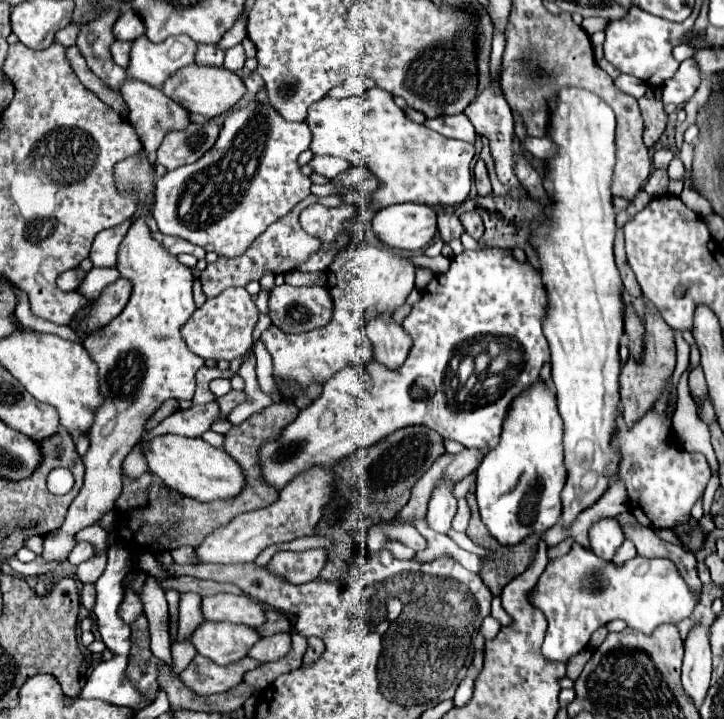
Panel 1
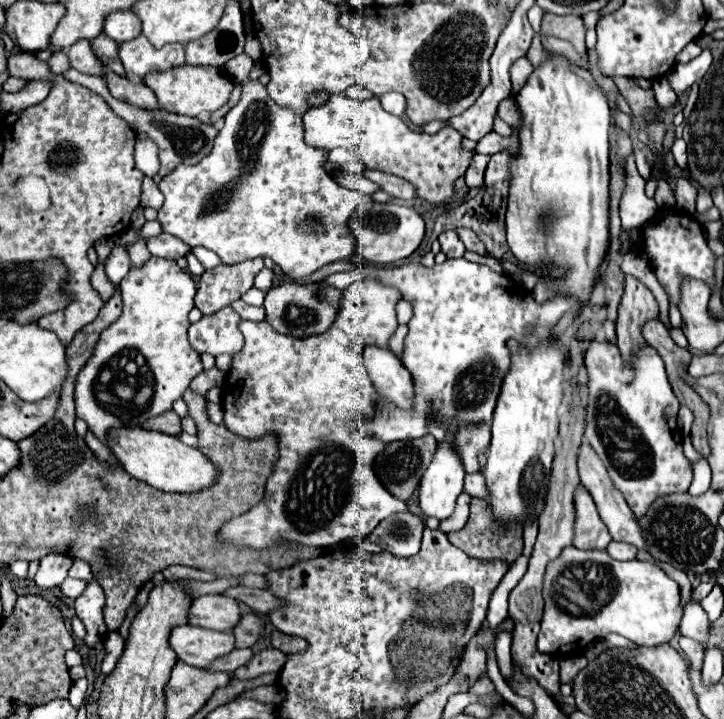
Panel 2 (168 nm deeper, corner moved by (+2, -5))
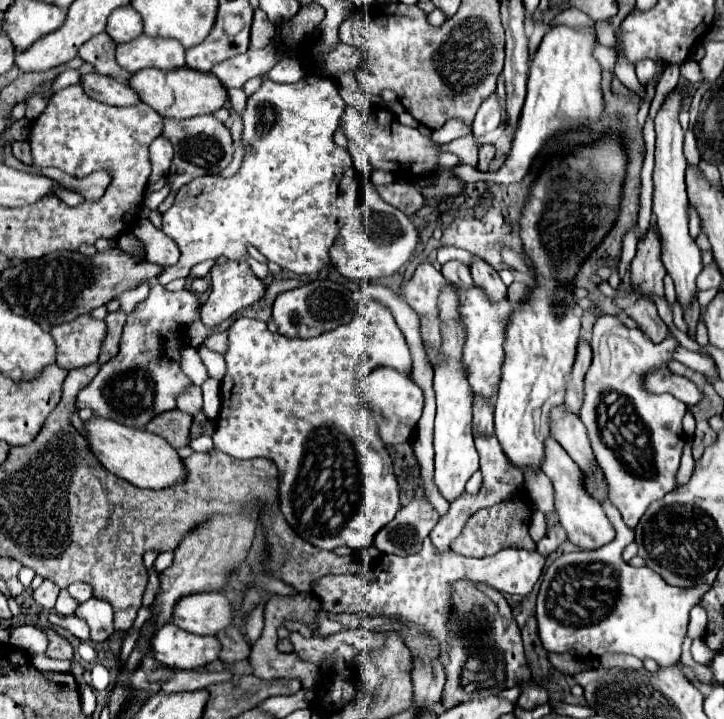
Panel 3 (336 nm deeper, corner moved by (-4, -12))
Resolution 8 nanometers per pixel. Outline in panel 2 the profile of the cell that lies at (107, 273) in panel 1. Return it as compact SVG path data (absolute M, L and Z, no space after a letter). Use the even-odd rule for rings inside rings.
M114 247L110 257L106 259L106 277L112 281L112 285L120 285L122 277L130 269L130 259L124 247Z

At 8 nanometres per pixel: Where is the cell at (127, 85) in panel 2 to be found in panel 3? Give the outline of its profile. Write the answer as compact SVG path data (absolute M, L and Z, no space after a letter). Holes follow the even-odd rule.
M90 72L80 78L80 84L92 100L98 100L110 106L132 106L140 102L136 92L128 84L122 84L110 76Z

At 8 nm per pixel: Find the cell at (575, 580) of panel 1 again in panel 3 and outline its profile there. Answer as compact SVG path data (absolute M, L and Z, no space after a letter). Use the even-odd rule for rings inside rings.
M602 504L608 520L612 520L616 528L616 538L598 548L598 550L580 550L558 556L542 574L542 584L538 592L538 610L536 610L536 626L542 646L548 652L568 652L578 658L588 656L604 656L604 654L630 654L640 660L652 658L660 666L674 666L682 654L682 642L686 638L688 614L692 606L700 600L700 596L708 590L706 584L694 586L690 590L670 586L650 568L632 568L622 560L622 550L626 548L626 540L634 540L634 530L626 528L618 508L612 504Z

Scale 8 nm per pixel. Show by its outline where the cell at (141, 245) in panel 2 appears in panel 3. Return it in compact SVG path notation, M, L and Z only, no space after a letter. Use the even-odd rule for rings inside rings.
M144 282L144 284L136 286L136 288L126 290L126 292L118 298L118 300L120 300L120 310L126 312L126 314L130 314L142 300L146 300L148 292L150 292L150 282Z

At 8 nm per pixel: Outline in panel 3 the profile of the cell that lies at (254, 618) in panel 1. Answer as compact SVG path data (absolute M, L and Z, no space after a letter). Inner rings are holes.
M198 592L178 600L170 622L192 634L216 634L230 626L232 608L218 592Z

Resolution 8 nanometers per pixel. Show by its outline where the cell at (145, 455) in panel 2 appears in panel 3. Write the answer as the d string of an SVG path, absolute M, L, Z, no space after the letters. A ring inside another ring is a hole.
M92 416L88 422L84 422L84 432L90 450L98 458L98 462L112 472L114 476L138 486L138 488L166 488L170 484L178 484L184 480L186 470L182 466L182 460L178 458L176 450L156 434L150 434L146 430L126 428L124 424L118 424L114 420L106 420L100 416Z

